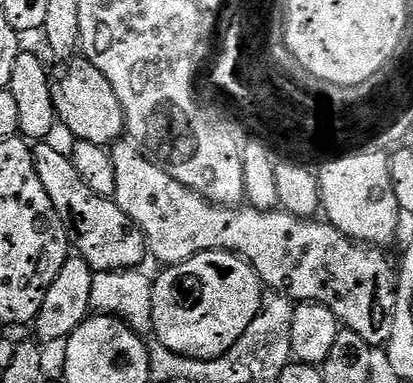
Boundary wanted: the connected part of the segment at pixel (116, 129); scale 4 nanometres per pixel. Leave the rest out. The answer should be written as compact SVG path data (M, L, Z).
M86 59L73 60L68 66L64 78L58 81L56 111L59 124L65 125L78 141L108 147L113 141L121 140L126 133L124 112L122 103L118 103L118 95L114 95L114 87L110 87L110 79L106 79L106 75Z

